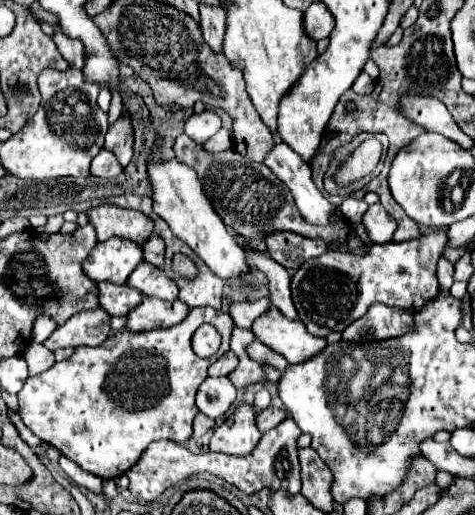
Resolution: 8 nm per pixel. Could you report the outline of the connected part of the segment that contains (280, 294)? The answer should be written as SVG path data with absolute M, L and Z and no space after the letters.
M246 250L250 260L258 270L262 270L270 278L270 300L272 304L290 320L296 318L296 308L290 298L290 274L286 272L284 266L274 262L266 252L256 252L256 250Z

